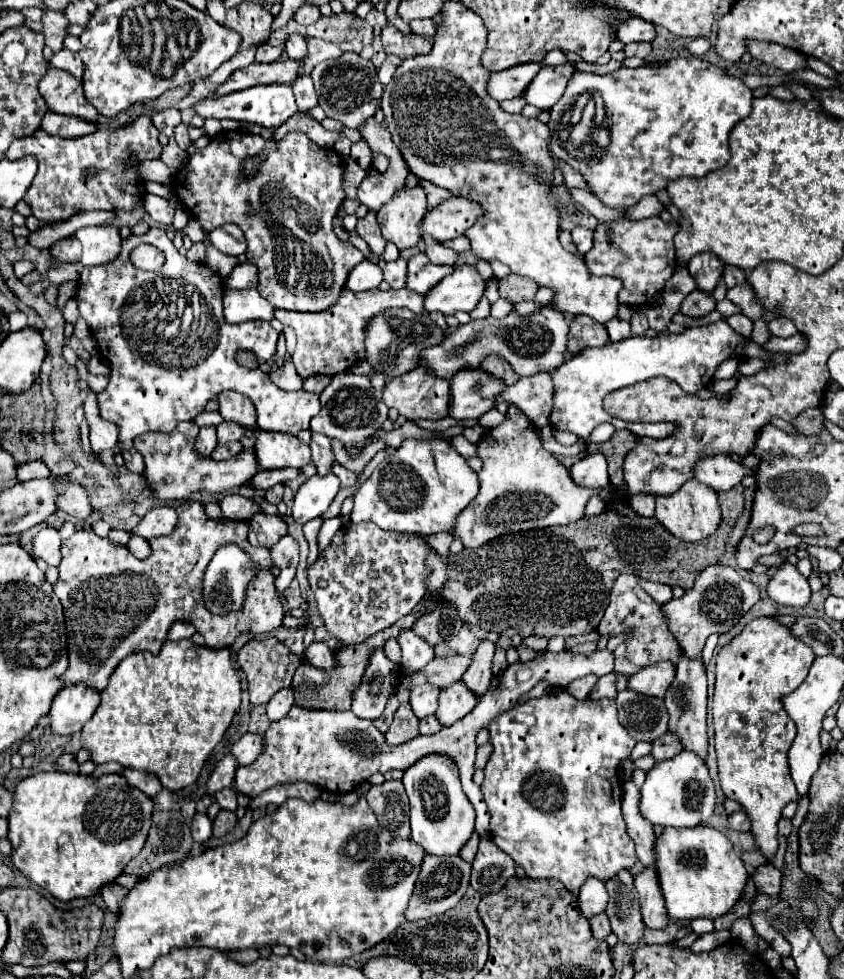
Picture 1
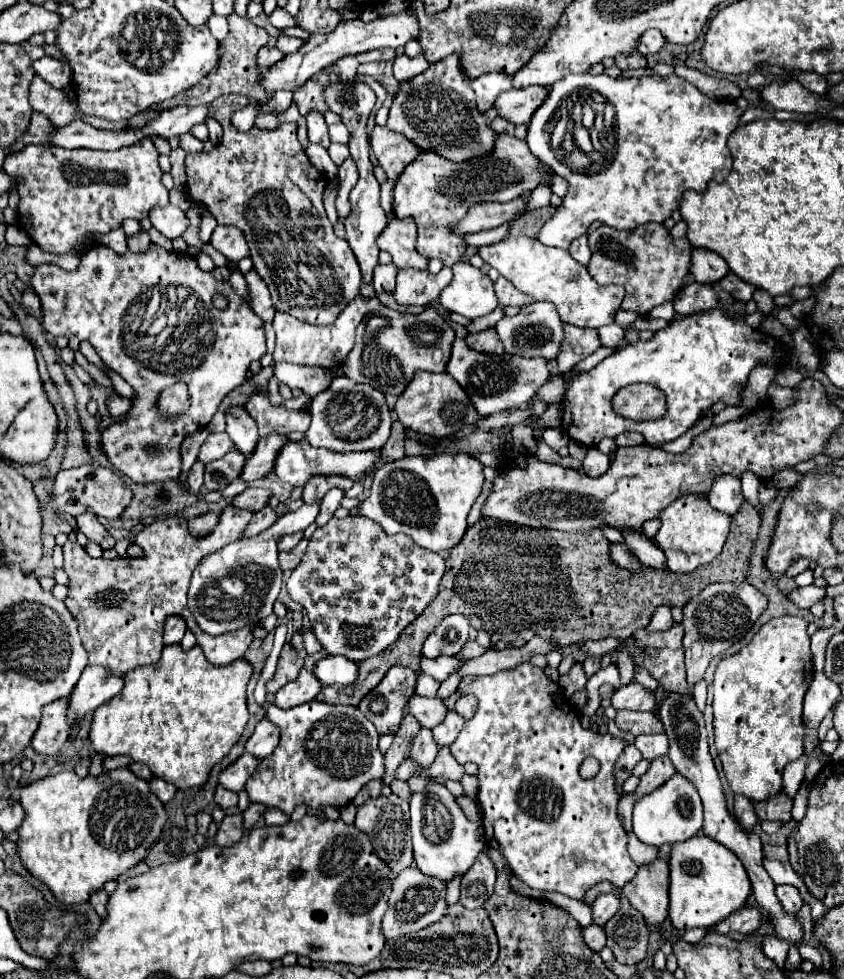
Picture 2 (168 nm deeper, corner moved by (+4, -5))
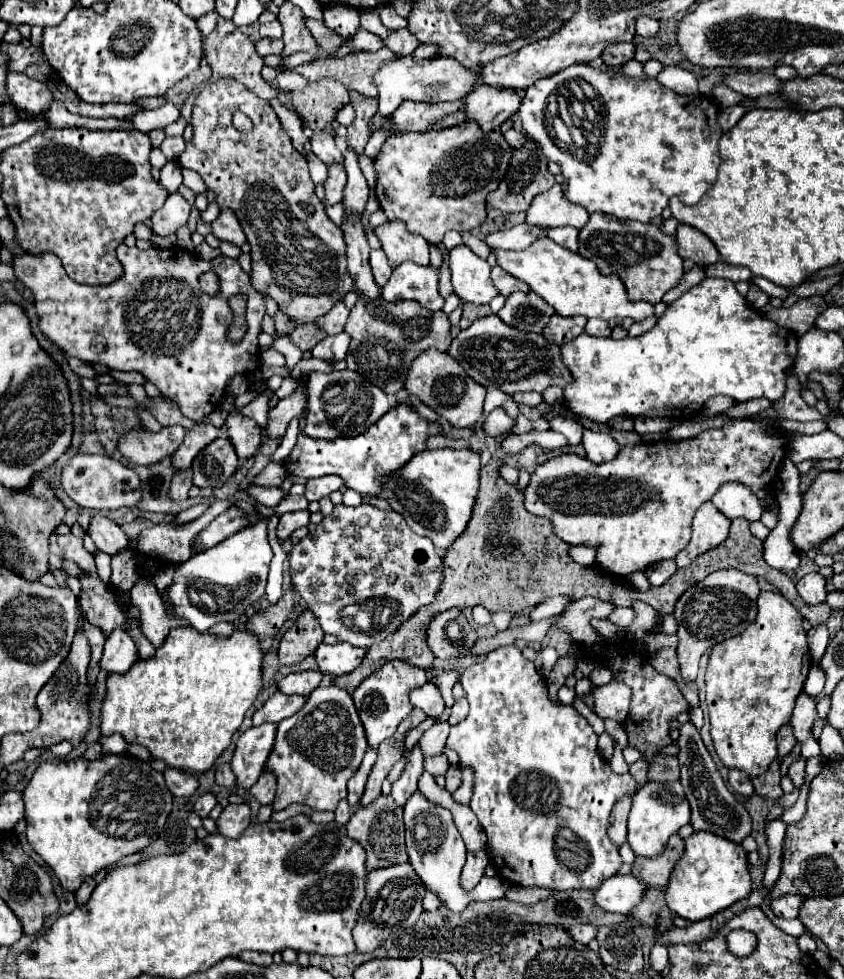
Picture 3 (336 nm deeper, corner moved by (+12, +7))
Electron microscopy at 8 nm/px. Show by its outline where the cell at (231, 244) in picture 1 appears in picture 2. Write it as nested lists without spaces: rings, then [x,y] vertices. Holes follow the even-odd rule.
[[[219,225],[211,235],[211,245],[223,253],[229,261],[241,261],[243,257],[249,257],[247,241],[237,227],[223,227]]]

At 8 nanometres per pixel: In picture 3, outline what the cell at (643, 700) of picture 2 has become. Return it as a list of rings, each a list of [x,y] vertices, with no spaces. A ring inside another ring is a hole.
[[[613,679],[607,685],[595,687],[593,697],[595,697],[595,713],[601,719],[611,717],[619,723],[625,721],[631,703],[631,691],[629,687],[625,687],[625,683],[617,683],[617,679]]]

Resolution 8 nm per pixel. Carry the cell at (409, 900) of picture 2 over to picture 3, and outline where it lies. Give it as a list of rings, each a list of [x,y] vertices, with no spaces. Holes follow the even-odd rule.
[[[409,863],[393,865],[385,869],[375,869],[367,879],[367,897],[361,905],[361,919],[353,929],[353,937],[359,953],[371,953],[377,949],[393,929],[413,927],[423,913],[423,897],[427,887],[421,883],[419,875]]]

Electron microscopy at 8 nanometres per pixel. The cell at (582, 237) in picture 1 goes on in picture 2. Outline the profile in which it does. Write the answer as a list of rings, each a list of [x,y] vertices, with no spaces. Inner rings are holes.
[[[583,235],[581,239],[575,239],[569,247],[569,253],[575,261],[579,261],[581,265],[587,265],[589,259],[591,259],[591,251],[589,251],[589,245],[587,245],[587,235]]]

